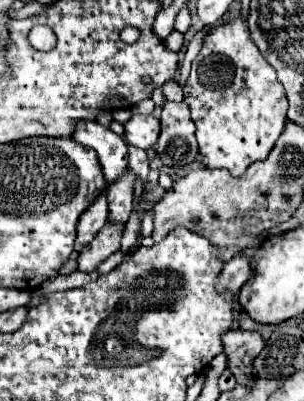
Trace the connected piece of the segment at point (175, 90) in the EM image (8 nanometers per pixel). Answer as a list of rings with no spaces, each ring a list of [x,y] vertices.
[[[170,79],[162,85],[162,93],[168,101],[182,101],[184,98],[183,88],[180,86],[180,83],[176,79]]]

